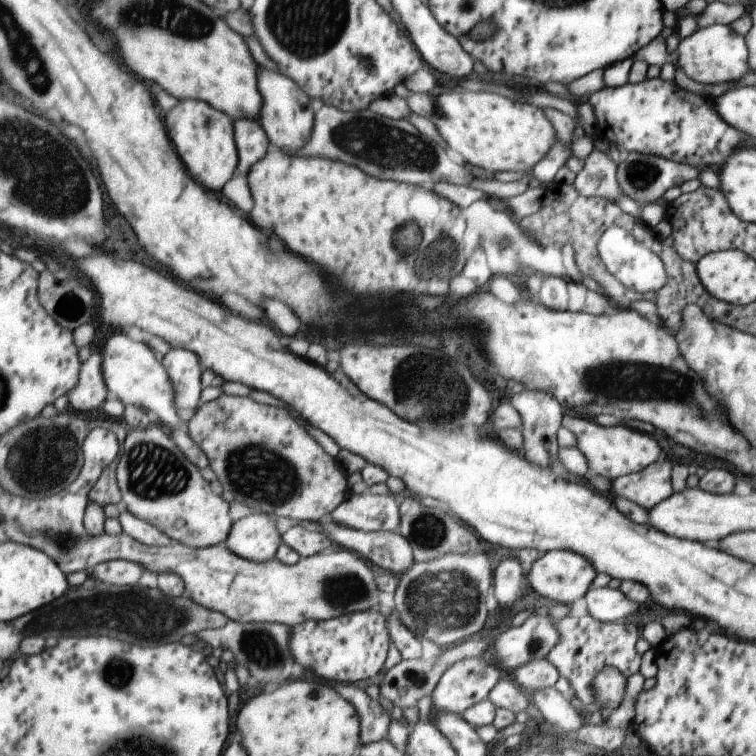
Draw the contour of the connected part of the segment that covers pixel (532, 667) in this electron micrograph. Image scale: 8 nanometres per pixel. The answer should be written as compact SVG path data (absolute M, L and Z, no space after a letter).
M547 658L532 660L514 672L515 682L527 693L554 687L559 677L558 669Z

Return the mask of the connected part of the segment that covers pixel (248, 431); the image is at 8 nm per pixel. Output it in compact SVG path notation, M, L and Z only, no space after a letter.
M224 394L204 403L185 424L190 438L206 450L224 492L230 492L233 500L255 512L284 516L304 524L332 514L347 499L346 478L336 460L284 408Z

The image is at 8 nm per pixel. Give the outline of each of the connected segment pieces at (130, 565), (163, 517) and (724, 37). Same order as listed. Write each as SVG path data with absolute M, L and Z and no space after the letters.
M120 559L102 563L93 570L93 578L110 585L136 586L146 571L150 572L142 562Z
M148 426L140 430L134 430L128 436L126 452L119 462L119 483L123 492L123 509L150 522L154 528L160 530L183 543L194 548L204 548L224 544L229 540L232 520L228 516L228 502L212 492L212 486L202 478L200 470L182 454L182 450L172 442L170 436L166 436L160 428Z
M714 24L708 28L696 29L688 38L680 40L678 66L692 80L704 84L729 84L728 80L738 80L748 70L748 44L745 37L730 25Z

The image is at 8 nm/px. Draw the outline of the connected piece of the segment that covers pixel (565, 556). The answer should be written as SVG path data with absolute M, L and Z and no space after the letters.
M564 549L543 553L525 574L527 582L536 592L536 596L544 596L544 598L550 598L550 600L556 600L556 602L570 606L576 600L585 597L594 576L596 576L593 563L589 559L576 551Z

